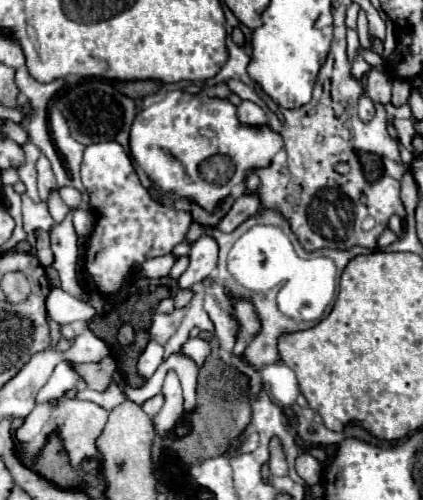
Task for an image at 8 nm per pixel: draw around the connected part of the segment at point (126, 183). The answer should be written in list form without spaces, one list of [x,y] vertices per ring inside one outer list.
[[[116,141],[86,147],[82,183],[96,215],[96,227],[88,239],[86,275],[100,295],[106,297],[108,293],[120,291],[122,283],[132,277],[136,265],[150,257],[168,255],[174,245],[186,239],[192,221],[190,215],[156,203],[140,185],[130,157]]]

